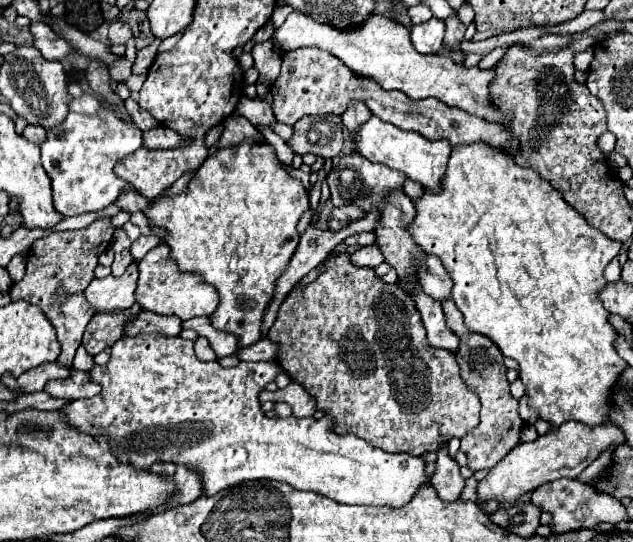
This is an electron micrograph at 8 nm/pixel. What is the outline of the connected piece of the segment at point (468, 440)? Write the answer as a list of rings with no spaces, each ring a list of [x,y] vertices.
[[[452,300],[442,304],[448,328],[460,338],[460,346],[456,350],[456,360],[460,364],[460,376],[466,386],[480,398],[480,424],[464,436],[460,450],[466,452],[468,468],[483,470],[494,467],[514,446],[520,442],[520,432],[526,422],[518,414],[518,400],[510,394],[510,382],[506,380],[506,366],[502,364],[500,348],[482,334],[474,334],[464,326],[464,316],[456,308]]]

